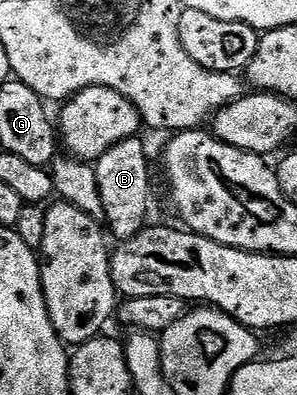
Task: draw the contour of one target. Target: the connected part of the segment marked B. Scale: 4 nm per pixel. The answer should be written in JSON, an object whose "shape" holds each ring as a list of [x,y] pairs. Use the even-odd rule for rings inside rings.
{"shape":[[[134,136],[107,148],[107,152],[103,152],[103,156],[95,162],[99,196],[105,213],[103,222],[108,233],[112,237],[114,234],[117,240],[134,238],[150,221],[149,197],[153,194],[153,186],[149,183],[149,154],[139,139]]]}

